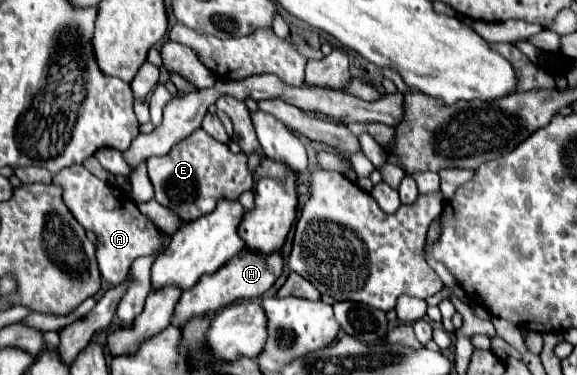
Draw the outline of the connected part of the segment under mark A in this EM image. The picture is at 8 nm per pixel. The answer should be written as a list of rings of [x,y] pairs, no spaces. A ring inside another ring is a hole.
[[[72,165],[58,171],[52,177],[52,183],[62,189],[64,203],[74,215],[74,219],[84,229],[90,229],[96,235],[96,257],[98,257],[100,273],[108,283],[120,285],[126,279],[128,267],[136,257],[156,255],[162,251],[164,235],[156,227],[156,223],[148,215],[140,213],[136,203],[132,203],[132,199],[124,191],[120,191],[118,187],[112,189],[108,183],[92,175],[84,165]],[[128,201],[130,201],[130,213],[126,211]]]

